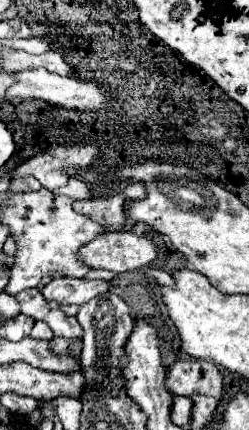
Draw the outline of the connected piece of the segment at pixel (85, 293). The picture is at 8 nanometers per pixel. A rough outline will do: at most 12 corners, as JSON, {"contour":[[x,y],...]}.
{"contour":[[56,278],[42,290],[58,304],[108,292],[106,280]]}

